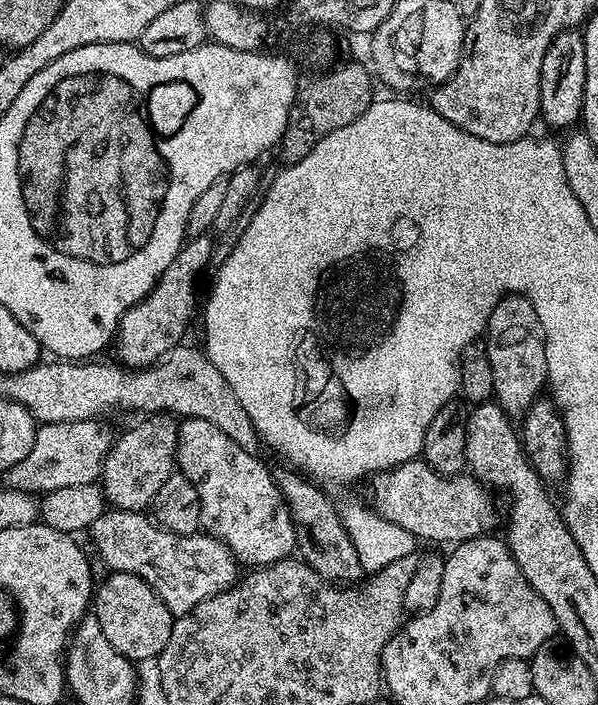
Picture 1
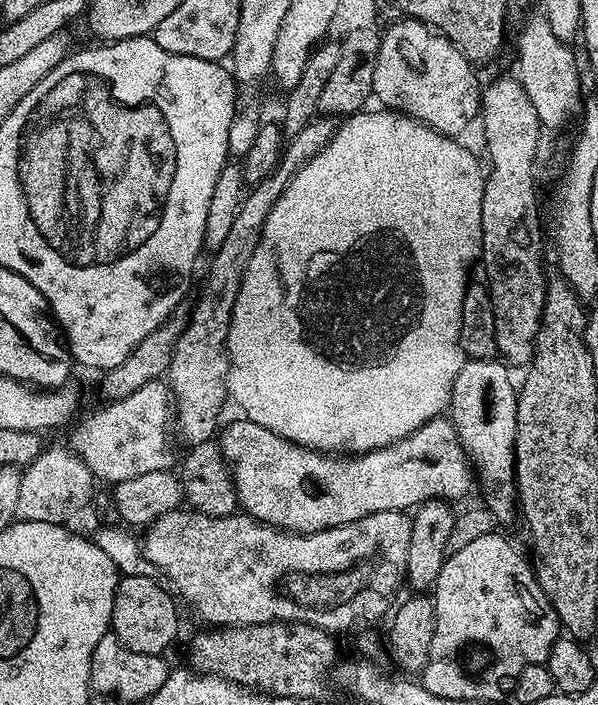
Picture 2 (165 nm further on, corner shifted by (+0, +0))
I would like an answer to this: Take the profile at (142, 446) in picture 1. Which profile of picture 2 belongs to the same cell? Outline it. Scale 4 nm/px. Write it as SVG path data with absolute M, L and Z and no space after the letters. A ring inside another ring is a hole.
M320 114L315 120L302 126L298 134L291 136L276 169L264 180L251 185L226 242L222 242L222 246L211 257L212 265L208 268L208 277L200 288L196 305L191 305L188 325L174 346L174 358L170 358L166 373L166 383L173 401L178 405L178 440L179 443L181 440L184 446L212 440L221 427L220 407L223 406L224 400L226 402L229 399L227 334L231 330L231 318L240 283L243 281L244 268L259 244L264 223L274 202L282 198L282 190L286 190L296 171L328 145L337 127L337 121L333 117Z

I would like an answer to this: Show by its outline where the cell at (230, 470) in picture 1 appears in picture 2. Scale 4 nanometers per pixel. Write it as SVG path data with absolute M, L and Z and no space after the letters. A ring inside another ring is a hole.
M448 418L427 420L406 438L373 452L336 455L303 448L253 420L239 419L219 429L220 453L230 465L237 505L271 528L321 532L375 512L412 510L428 500L457 502L474 488L474 469Z

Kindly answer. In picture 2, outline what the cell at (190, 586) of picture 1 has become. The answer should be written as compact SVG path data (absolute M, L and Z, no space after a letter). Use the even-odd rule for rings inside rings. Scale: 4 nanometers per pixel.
M177 510L162 514L162 518L143 529L142 554L157 573L161 572L172 583L171 591L202 619L209 620L209 625L239 626L283 620L341 634L363 620L378 619L393 607L392 595L405 579L411 529L412 521L404 512L375 512L337 528L303 533L271 528L247 514L207 516Z

